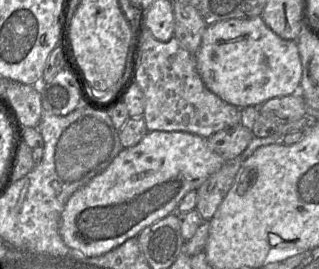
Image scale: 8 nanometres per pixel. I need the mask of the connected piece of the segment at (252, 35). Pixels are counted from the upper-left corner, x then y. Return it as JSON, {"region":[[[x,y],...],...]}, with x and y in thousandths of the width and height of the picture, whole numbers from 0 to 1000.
{"region":[[[818,59],[652,89],[608,219],[646,323],[746,401],[812,398],[850,364],[937,342],[947,242],[931,156],[875,138]]]}

